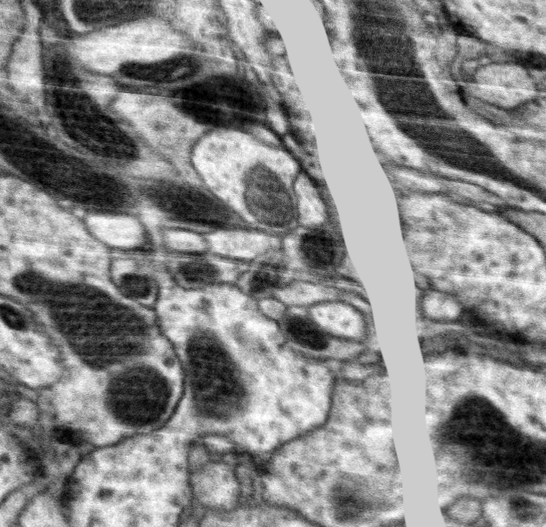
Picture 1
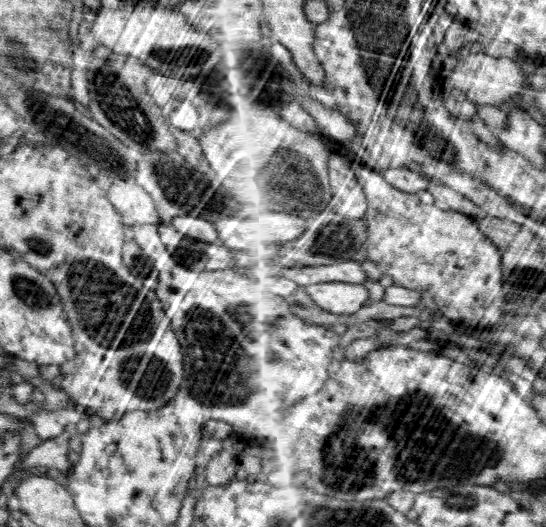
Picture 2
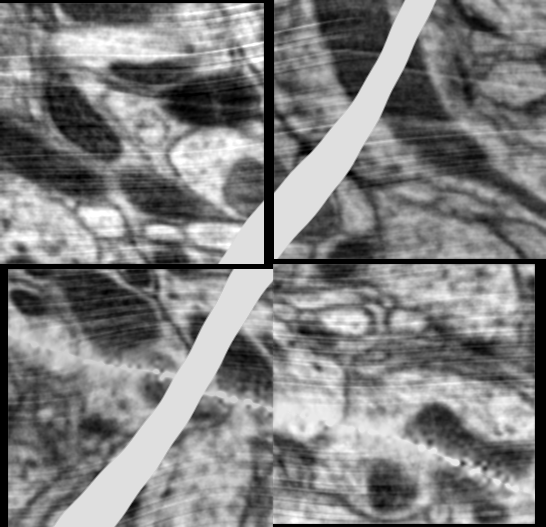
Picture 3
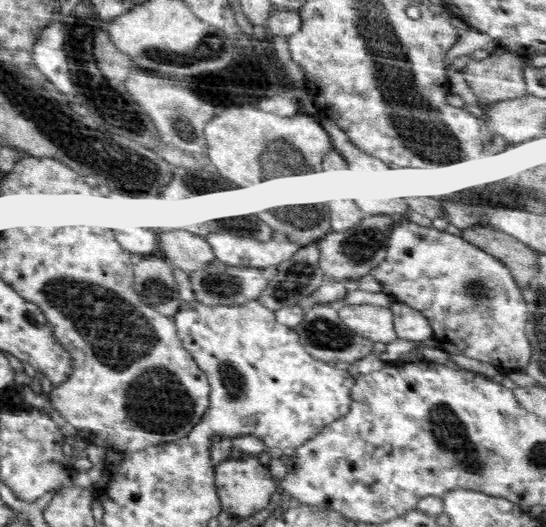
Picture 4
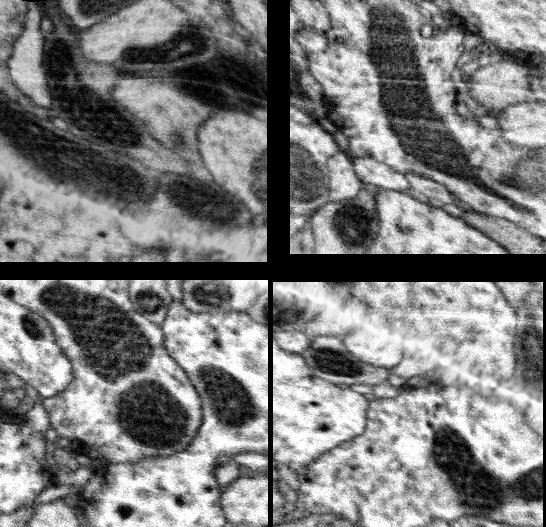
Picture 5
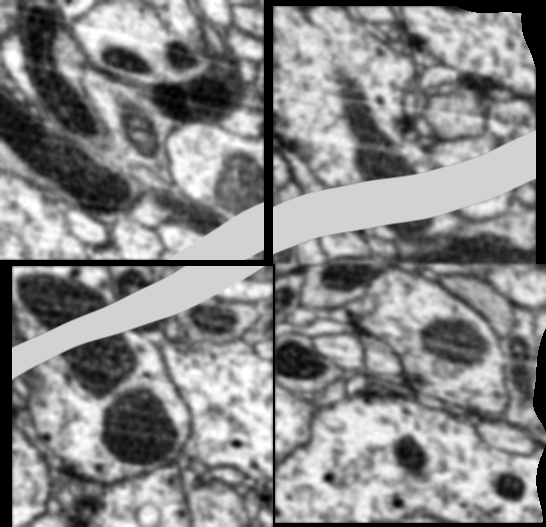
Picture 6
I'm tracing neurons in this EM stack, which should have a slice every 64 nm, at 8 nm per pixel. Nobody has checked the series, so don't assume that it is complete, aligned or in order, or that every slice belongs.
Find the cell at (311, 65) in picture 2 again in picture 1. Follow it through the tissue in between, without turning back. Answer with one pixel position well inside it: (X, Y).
(244, 28)

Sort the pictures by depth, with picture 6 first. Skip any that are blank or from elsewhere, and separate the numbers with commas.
6, 4, 5, 1, 3, 2

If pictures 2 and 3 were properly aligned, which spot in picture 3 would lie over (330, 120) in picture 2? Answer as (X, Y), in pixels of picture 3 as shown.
(300, 122)

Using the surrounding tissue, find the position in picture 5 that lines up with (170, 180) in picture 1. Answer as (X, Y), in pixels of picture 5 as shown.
(177, 171)

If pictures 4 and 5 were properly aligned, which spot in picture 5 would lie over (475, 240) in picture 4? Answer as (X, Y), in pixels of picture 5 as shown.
(474, 224)

